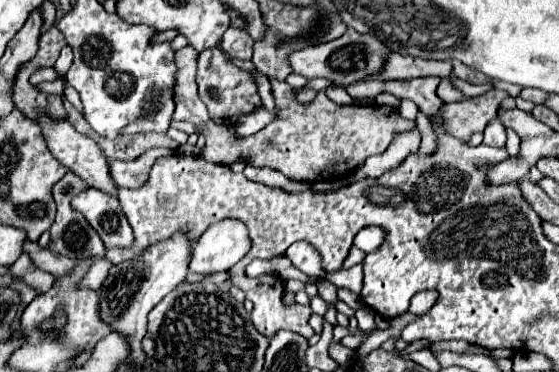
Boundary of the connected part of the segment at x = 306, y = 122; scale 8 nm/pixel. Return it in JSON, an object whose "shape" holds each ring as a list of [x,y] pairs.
{"shape":[[[271,79],[271,85],[273,85],[273,97],[275,97],[275,103],[279,107],[279,115],[275,121],[271,121],[265,129],[261,129],[259,133],[255,135],[249,135],[249,137],[243,137],[239,141],[235,141],[235,129],[233,127],[221,127],[217,123],[213,123],[209,119],[209,125],[199,131],[205,135],[207,139],[207,145],[205,145],[205,151],[201,153],[205,157],[205,161],[211,161],[211,163],[217,163],[217,165],[231,165],[235,163],[241,155],[245,155],[249,159],[251,165],[257,165],[257,167],[271,167],[271,169],[277,169],[281,171],[283,175],[287,175],[289,179],[295,179],[295,181],[315,181],[315,179],[329,179],[329,177],[339,177],[339,175],[345,175],[357,167],[363,165],[363,161],[369,157],[369,155],[377,155],[377,153],[383,153],[389,143],[393,141],[393,137],[401,131],[407,131],[413,127],[413,121],[407,121],[407,119],[401,119],[397,109],[391,109],[391,107],[379,107],[379,105],[337,105],[333,103],[323,91],[317,93],[317,97],[309,103],[309,105],[301,105],[297,99],[295,99],[295,93],[293,89],[285,83],[285,81],[277,81],[277,79]]]}

